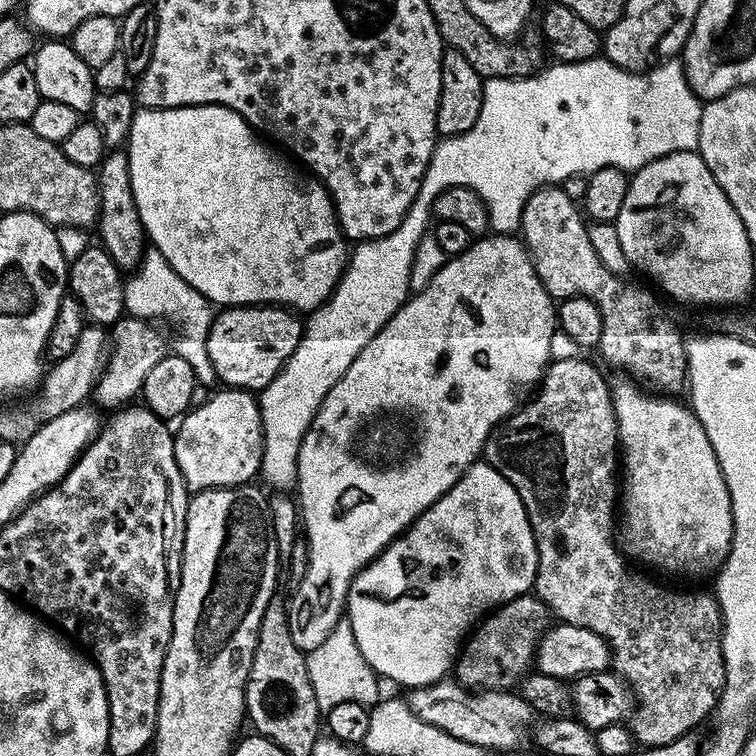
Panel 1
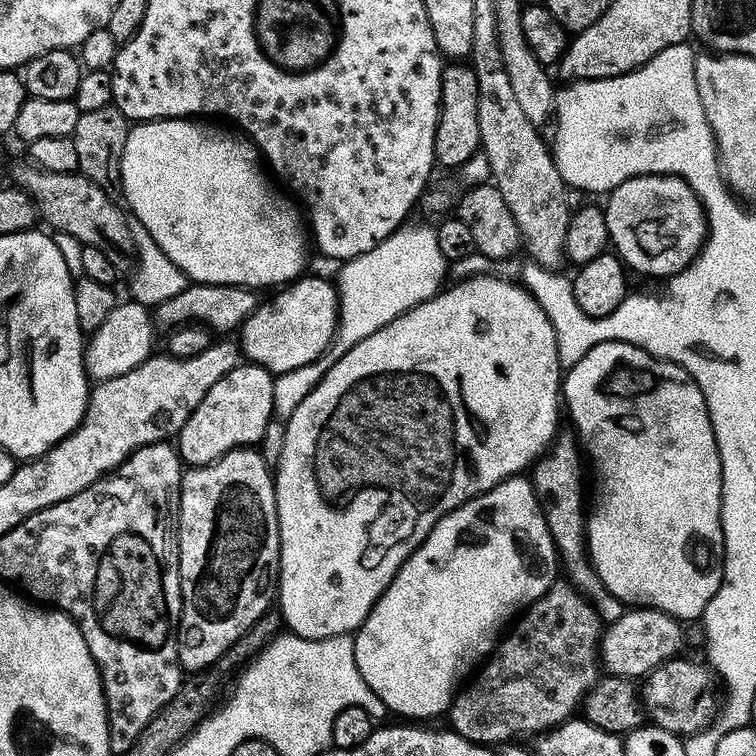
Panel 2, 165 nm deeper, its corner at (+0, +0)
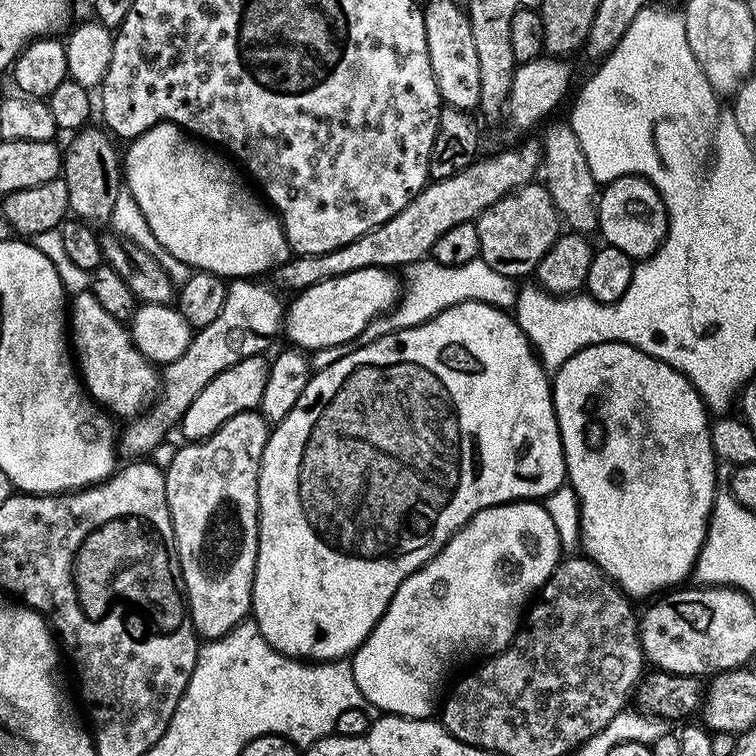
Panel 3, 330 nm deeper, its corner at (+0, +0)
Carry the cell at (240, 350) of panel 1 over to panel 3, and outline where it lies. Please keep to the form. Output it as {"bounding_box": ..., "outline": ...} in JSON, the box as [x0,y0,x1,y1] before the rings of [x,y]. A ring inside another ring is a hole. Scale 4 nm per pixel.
{"bounding_box":[282,268,402,354],"outline":[[[367,268],[366,270],[354,270],[354,274],[342,274],[338,278],[326,278],[326,282],[318,282],[314,286],[310,286],[306,290],[295,293],[291,297],[290,303],[287,305],[284,314],[284,327],[282,329],[283,335],[286,337],[288,335],[287,343],[289,345],[295,346],[309,354],[315,354],[321,352],[324,348],[329,348],[330,346],[338,346],[339,344],[352,344],[366,326],[370,326],[370,322],[380,319],[381,316],[392,311],[396,307],[398,301],[402,296],[402,284],[398,279],[397,273],[395,271],[389,270],[387,268]]]}

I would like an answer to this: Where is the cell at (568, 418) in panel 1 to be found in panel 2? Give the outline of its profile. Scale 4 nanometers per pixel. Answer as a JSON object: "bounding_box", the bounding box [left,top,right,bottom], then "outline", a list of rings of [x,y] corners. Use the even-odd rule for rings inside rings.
{"bounding_box":[530,435,622,622],"outline":[[[557,435],[552,441],[547,452],[532,465],[530,479],[532,489],[536,497],[540,499],[540,509],[544,511],[544,517],[548,523],[548,529],[552,535],[552,541],[556,543],[556,554],[559,563],[568,573],[567,579],[579,590],[583,596],[587,596],[591,603],[595,604],[600,619],[611,622],[619,618],[622,605],[618,598],[614,598],[602,586],[598,574],[592,569],[592,561],[586,551],[586,508],[584,496],[580,493],[580,487],[584,480],[580,475],[586,472],[586,464],[582,459],[582,448],[575,435]]]}

